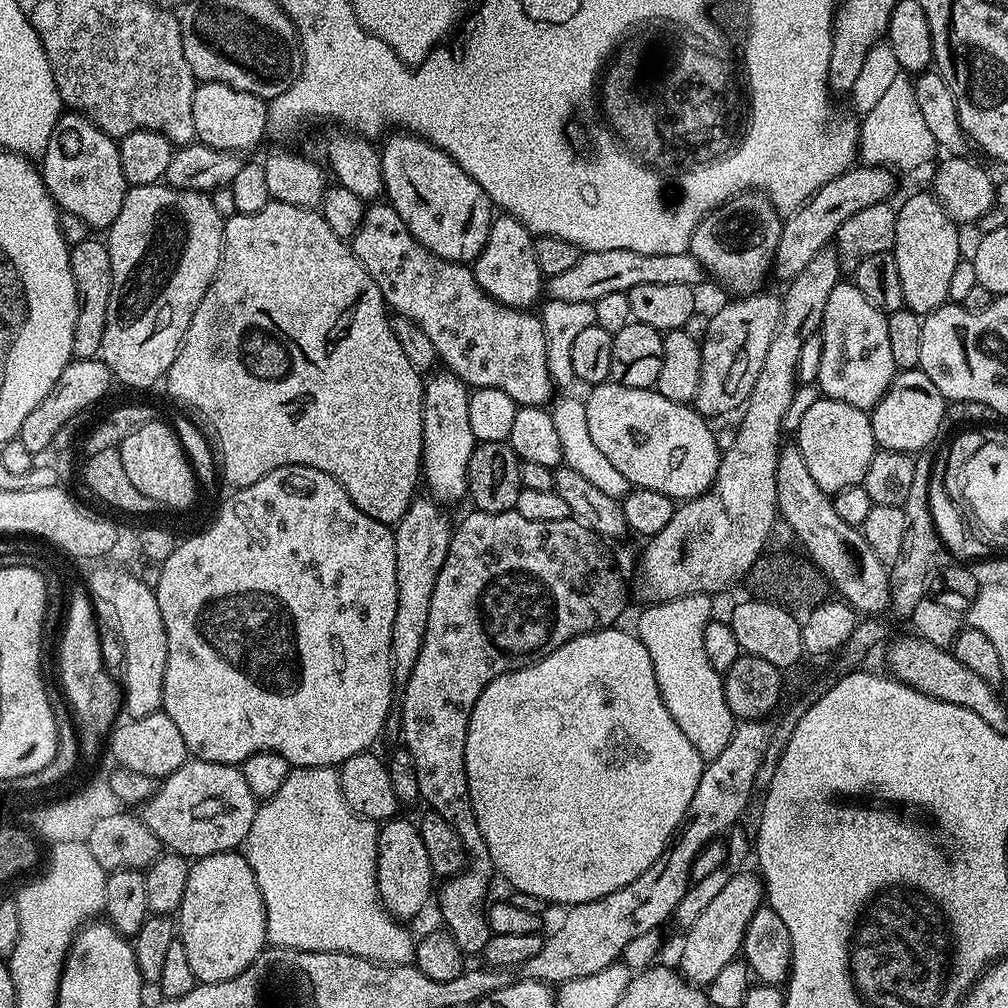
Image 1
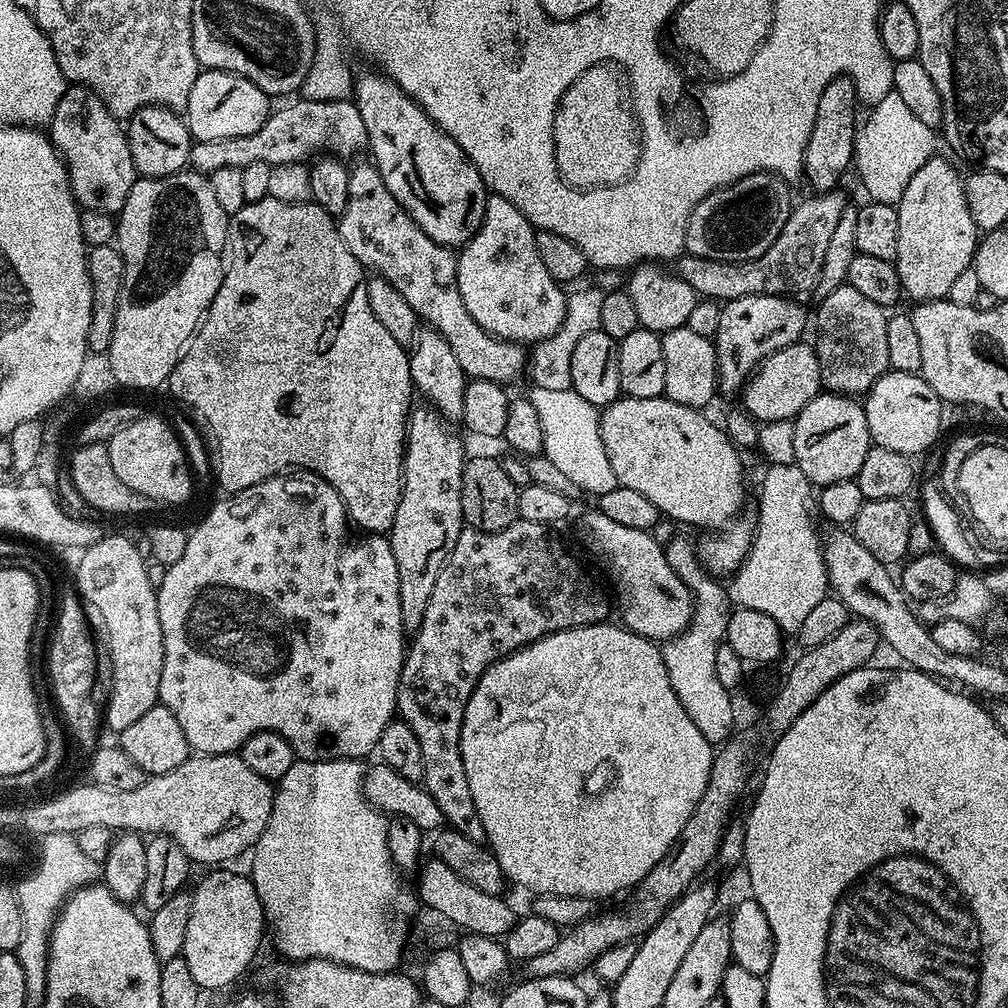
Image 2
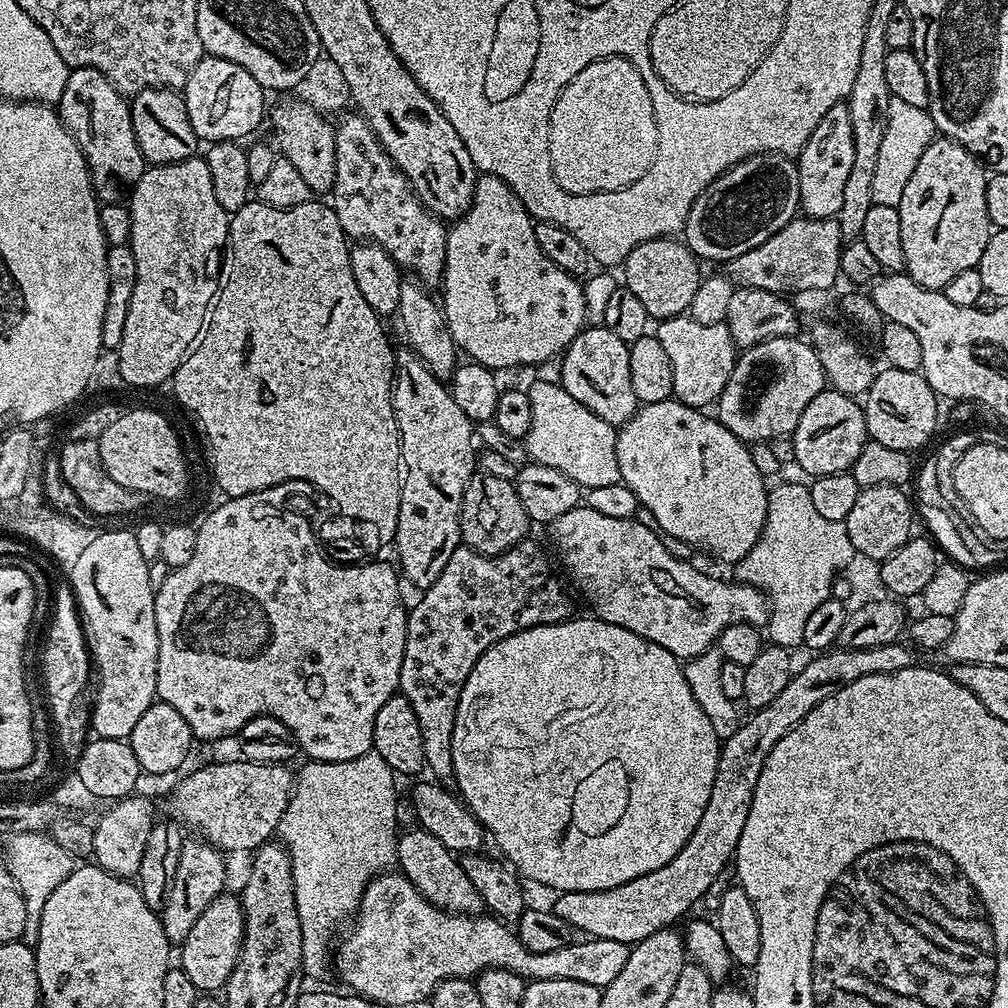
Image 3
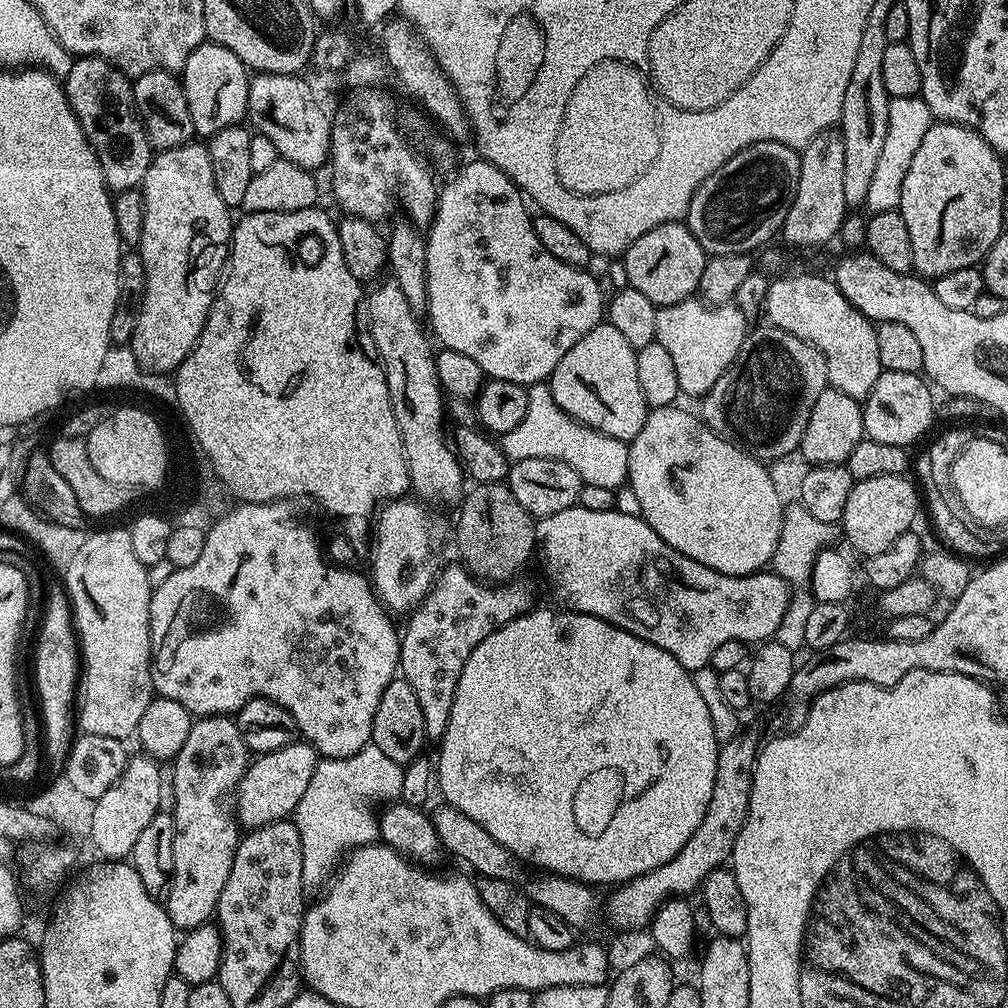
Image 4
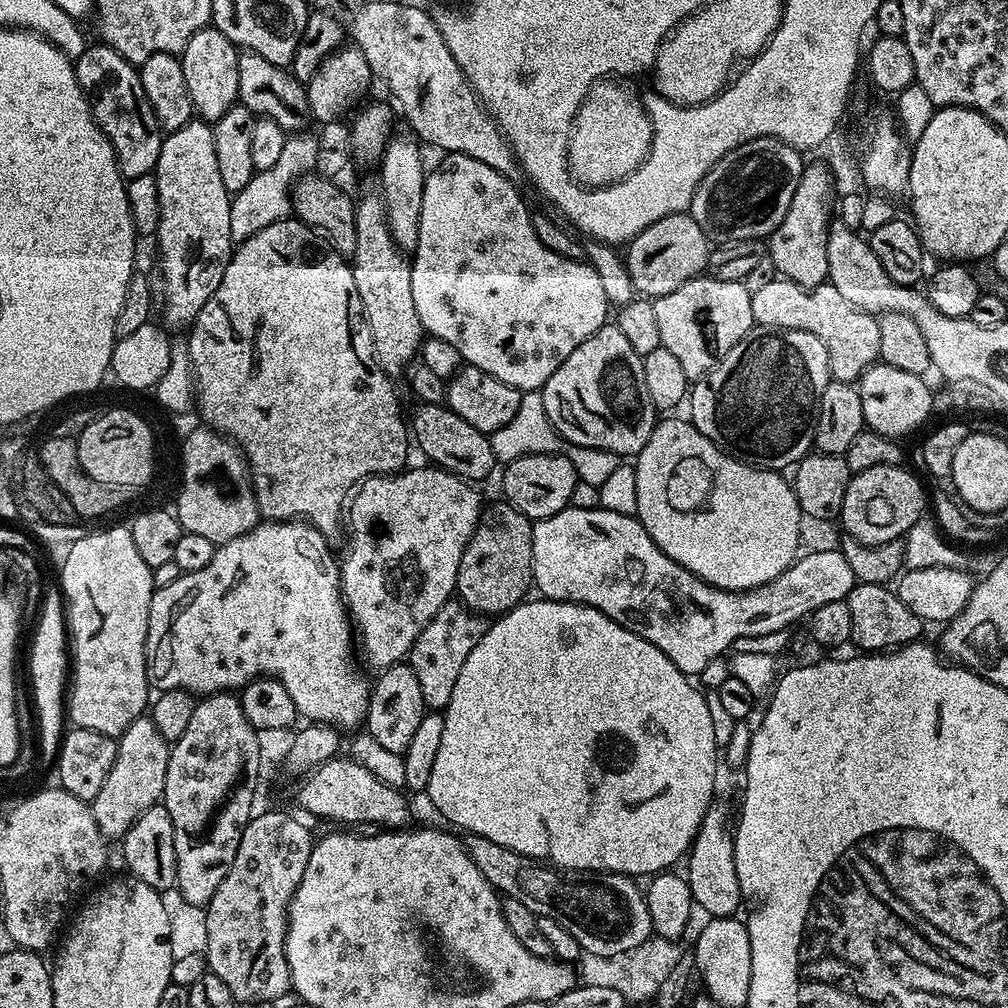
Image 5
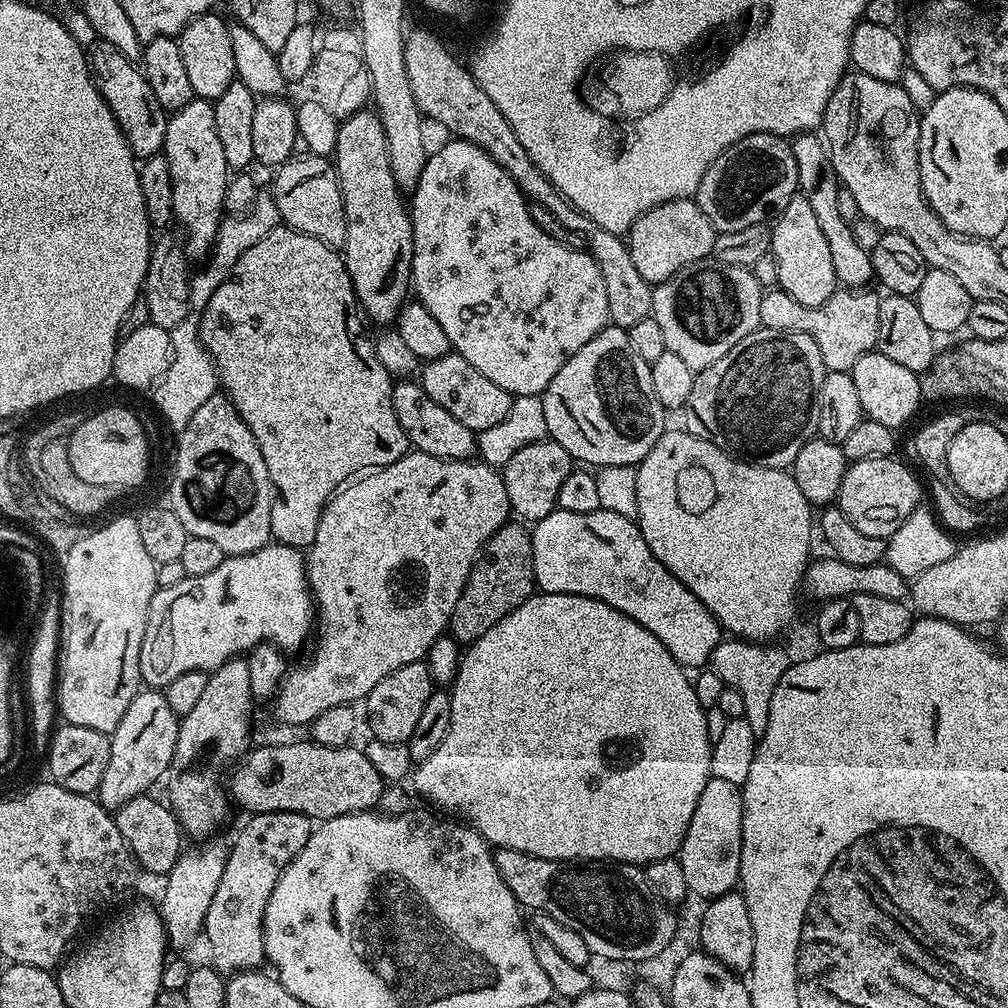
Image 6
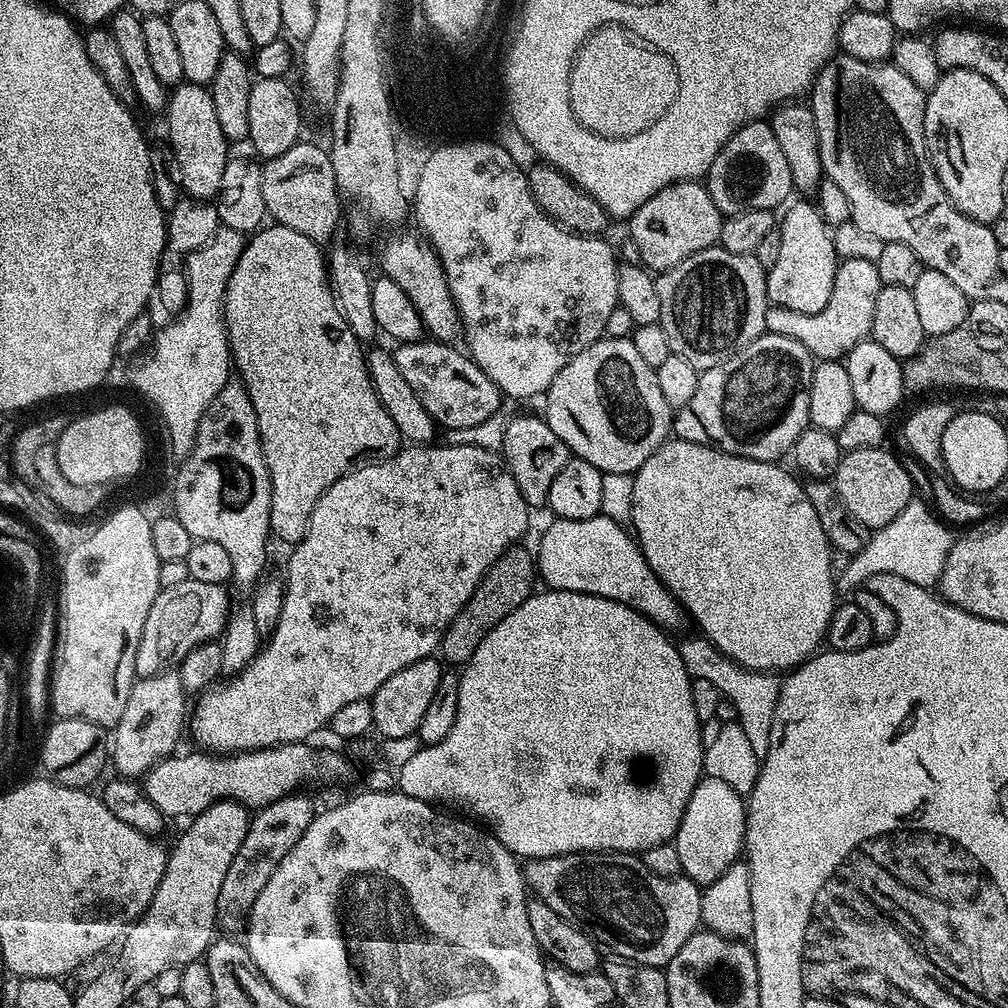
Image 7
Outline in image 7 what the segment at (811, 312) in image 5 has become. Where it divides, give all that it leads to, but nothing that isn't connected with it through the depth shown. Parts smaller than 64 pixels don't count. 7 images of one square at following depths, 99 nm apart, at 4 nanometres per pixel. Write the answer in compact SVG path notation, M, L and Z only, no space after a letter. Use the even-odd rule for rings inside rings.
M843 259L836 267L834 290L830 301L816 315L802 315L785 308L769 307L764 323L767 331L782 334L802 342L818 360L840 360L849 350L871 335L874 303L878 290L883 287L875 261L868 259Z

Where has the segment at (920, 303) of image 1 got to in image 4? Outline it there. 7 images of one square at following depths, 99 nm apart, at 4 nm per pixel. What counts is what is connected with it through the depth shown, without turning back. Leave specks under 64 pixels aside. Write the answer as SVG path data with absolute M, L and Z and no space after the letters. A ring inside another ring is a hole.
M933 122L930 130L926 130L910 161L910 170L906 170L898 209L906 222L906 230L910 230L910 246L914 249L912 267L921 277L935 278L950 274L950 270L974 268L988 255L990 246L994 246L1006 228L1002 222L1002 202L1006 199L1004 164L990 142L964 124Z

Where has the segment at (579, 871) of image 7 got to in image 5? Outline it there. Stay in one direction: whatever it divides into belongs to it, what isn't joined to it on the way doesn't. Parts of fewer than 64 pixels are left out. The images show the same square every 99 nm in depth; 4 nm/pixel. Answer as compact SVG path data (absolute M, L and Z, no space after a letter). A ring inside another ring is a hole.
M468 834L463 837L463 841L474 866L478 866L478 870L482 870L482 874L489 880L497 893L510 898L518 898L518 902L524 903L526 910L530 910L536 917L554 918L554 922L566 926L566 930L570 930L570 934L574 934L574 938L578 938L584 952L596 955L619 954L654 936L648 901L641 886L639 888L636 885L639 883L633 877L623 876L617 872L560 871L547 863L534 860L530 856L518 854L506 846L498 846L498 842L490 842L490 838Z

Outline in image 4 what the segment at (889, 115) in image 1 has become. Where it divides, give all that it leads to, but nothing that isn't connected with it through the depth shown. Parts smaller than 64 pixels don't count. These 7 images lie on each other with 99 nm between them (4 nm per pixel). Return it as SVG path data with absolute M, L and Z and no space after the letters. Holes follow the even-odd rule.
M907 96L889 99L890 122L886 122L886 142L882 142L882 154L878 157L878 166L874 170L874 178L870 181L870 191L866 193L864 204L869 213L895 212L899 209L902 198L902 182L906 179L906 170L910 170L910 161L914 158L918 146L922 143L922 137L926 130L934 122L930 106L926 106L924 97Z

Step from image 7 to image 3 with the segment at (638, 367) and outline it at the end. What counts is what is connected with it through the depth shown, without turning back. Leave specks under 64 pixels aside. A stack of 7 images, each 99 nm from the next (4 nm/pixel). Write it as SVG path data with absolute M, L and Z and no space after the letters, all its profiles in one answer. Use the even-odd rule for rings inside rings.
M588 326L574 337L568 348L564 349L560 360L560 385L566 390L566 394L570 394L570 398L582 402L582 406L586 406L591 412L598 414L598 418L602 418L614 426L625 424L636 413L638 407L634 385L630 382L629 347L626 342L622 342L622 338L610 334L608 328Z

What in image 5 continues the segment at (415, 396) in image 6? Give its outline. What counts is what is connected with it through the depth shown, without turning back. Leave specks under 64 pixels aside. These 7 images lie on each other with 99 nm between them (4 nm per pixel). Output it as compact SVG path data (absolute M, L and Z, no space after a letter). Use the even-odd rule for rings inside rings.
M424 404L410 416L410 432L415 447L417 444L432 459L429 461L433 465L445 468L461 480L477 482L476 480L486 479L498 468L491 439L485 433L474 430L466 418L458 418L458 414L454 414L451 408L440 404Z

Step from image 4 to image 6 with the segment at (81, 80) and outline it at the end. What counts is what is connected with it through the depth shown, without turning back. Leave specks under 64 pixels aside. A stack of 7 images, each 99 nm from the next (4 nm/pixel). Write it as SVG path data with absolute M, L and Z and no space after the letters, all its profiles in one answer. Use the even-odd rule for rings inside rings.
M96 39L87 45L88 70L96 81L96 88L102 94L106 106L114 114L132 155L137 158L161 155L166 138L166 126L169 113L154 98L154 90L150 90L150 82L146 82L143 71L133 61L127 60L110 42Z

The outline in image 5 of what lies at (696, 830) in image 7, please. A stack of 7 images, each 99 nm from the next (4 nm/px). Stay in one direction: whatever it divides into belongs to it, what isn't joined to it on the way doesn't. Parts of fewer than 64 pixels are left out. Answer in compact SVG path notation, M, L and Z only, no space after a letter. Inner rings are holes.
M714 802L709 808L708 812L702 818L702 822L700 823L700 829L698 830L698 834L696 835L695 840L692 842L692 846L690 851L686 856L686 865L688 864L688 872L686 871L686 879L690 886L690 890L692 891L692 899L696 901L699 905L703 905L705 909L707 909L712 917L718 916L736 916L739 913L739 908L741 911L742 908L742 897L740 895L740 887L738 886L738 870L734 866L734 832L730 827L730 820L728 824L728 808L724 804L720 804L720 802Z

